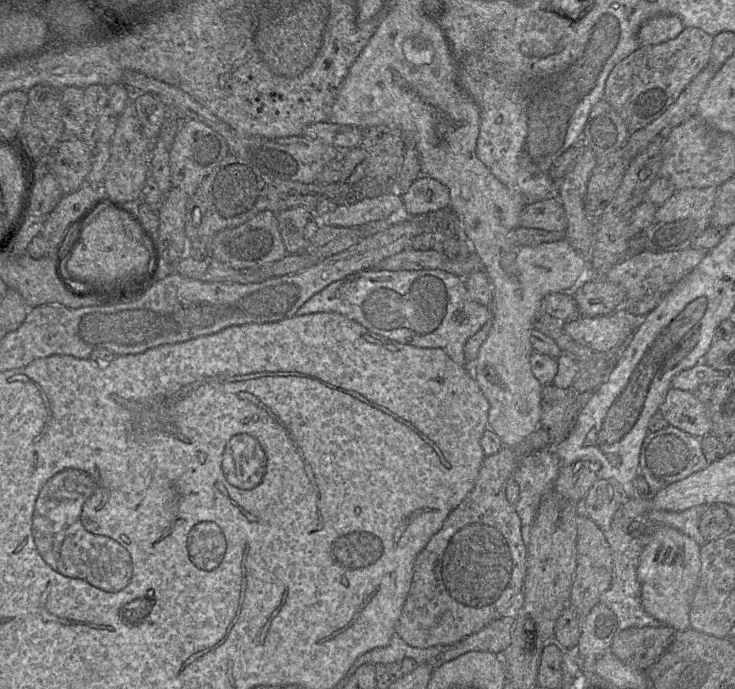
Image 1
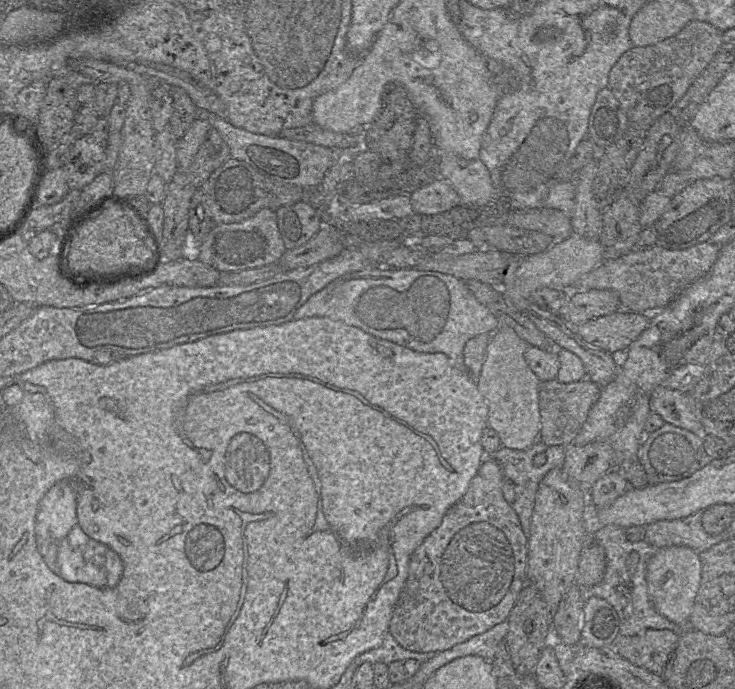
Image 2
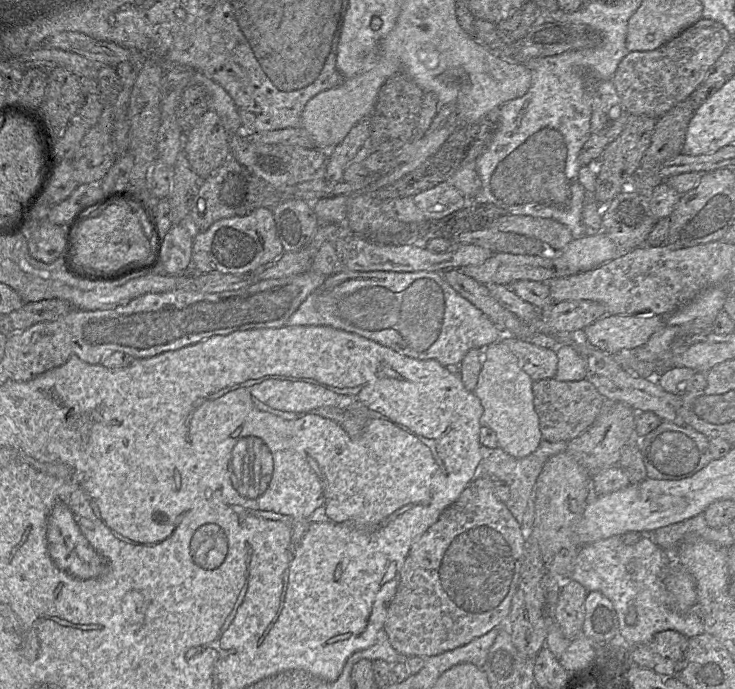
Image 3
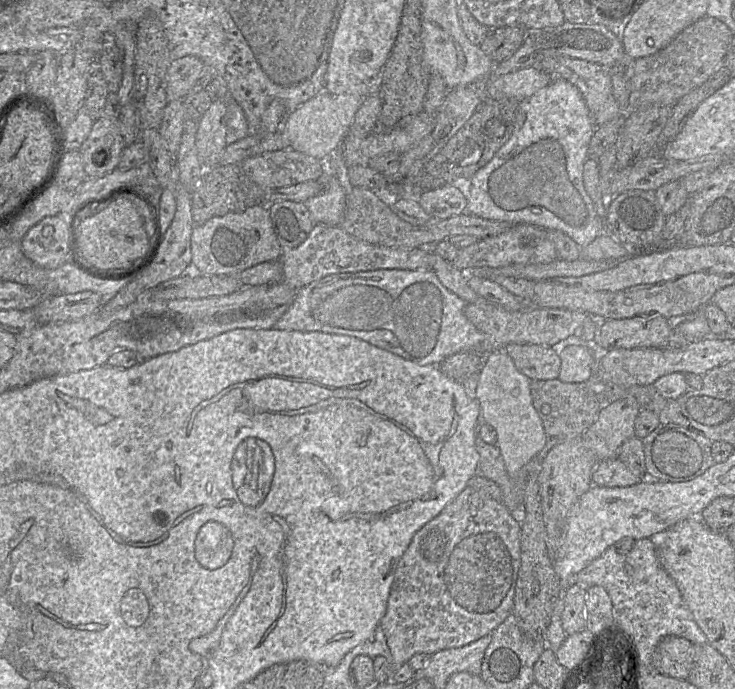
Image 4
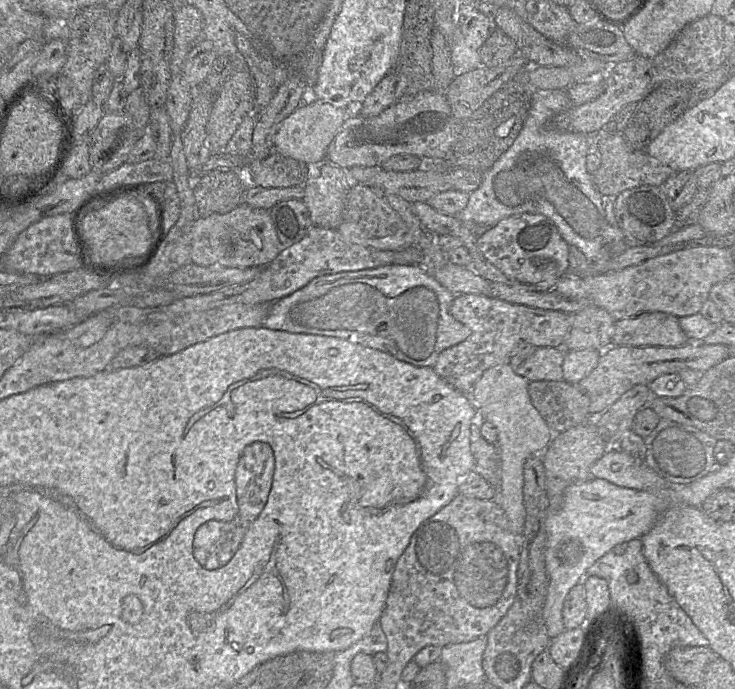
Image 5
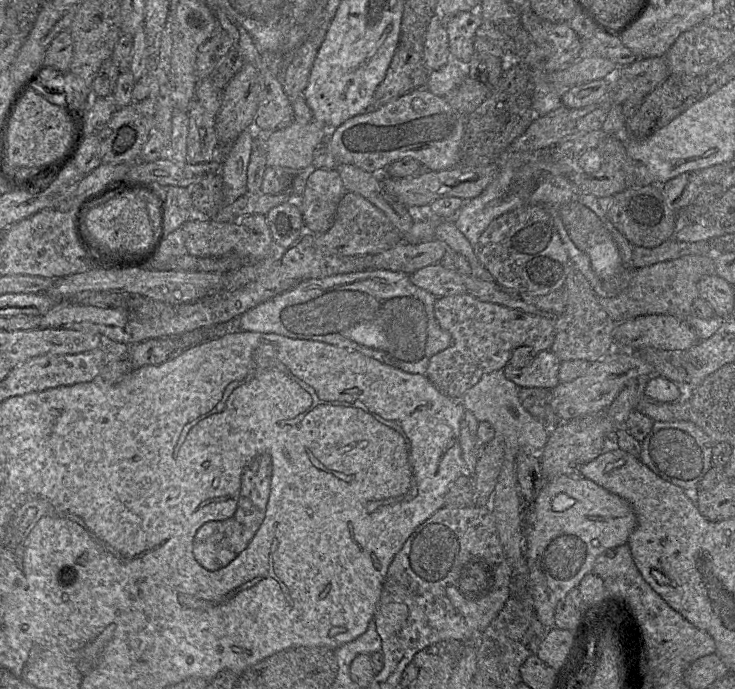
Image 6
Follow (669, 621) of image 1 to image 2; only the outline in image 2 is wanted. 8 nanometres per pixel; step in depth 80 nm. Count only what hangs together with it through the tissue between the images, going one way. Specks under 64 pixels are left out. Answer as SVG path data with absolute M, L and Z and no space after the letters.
M686 546L657 549L646 569L648 592L655 609L677 625L689 625L692 608L701 584L700 555Z

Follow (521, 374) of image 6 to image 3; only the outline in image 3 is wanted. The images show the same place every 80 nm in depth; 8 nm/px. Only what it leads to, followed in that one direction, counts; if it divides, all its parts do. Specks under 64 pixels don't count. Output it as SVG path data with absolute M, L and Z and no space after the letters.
M504 336L504 341L517 357L520 367L534 382L555 377L558 357L551 348L512 336Z

